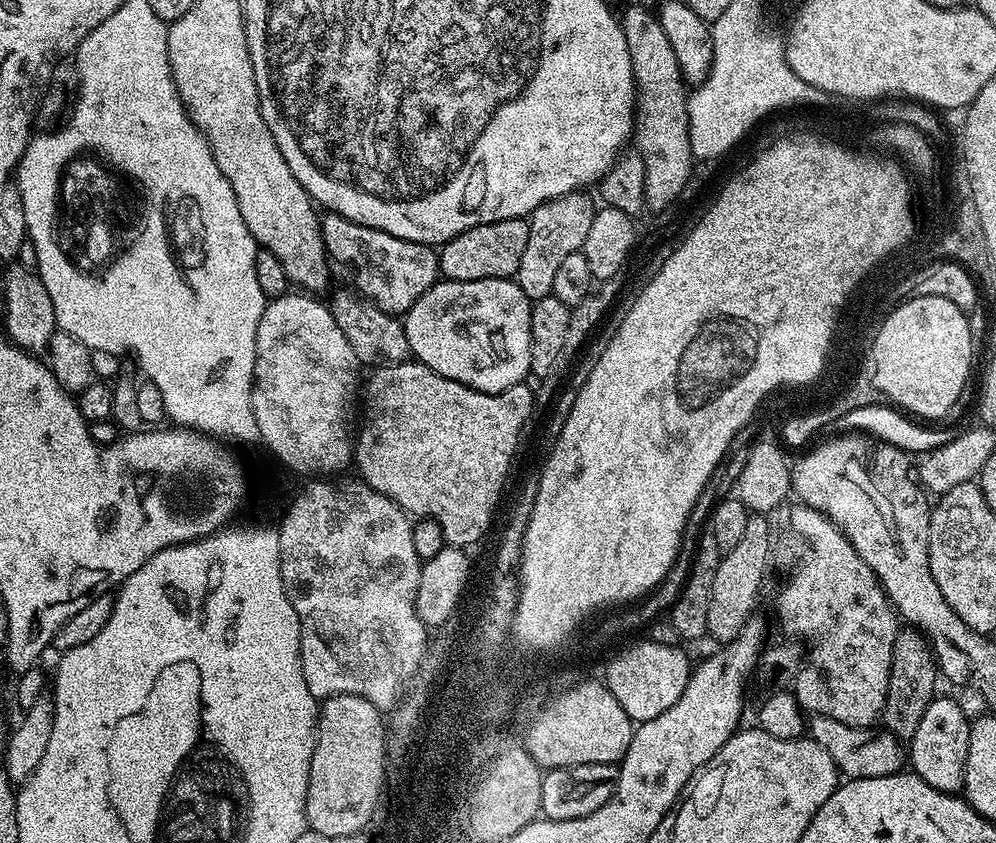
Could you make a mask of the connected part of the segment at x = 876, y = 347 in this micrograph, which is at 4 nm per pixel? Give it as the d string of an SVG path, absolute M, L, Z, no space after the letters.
M914 297L897 304L883 318L872 342L877 390L913 417L943 421L940 419L959 402L972 372L972 328L968 320L965 312L946 298Z

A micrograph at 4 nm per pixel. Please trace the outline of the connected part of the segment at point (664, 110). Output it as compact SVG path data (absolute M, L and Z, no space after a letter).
M632 4L624 16L622 12L622 23L638 93L634 144L646 166L644 203L649 209L668 210L686 191L689 180L694 176L684 76L680 72L678 58L674 58L674 46L670 46L670 38L666 38L666 30L662 30L659 15L653 9L651 12L644 4Z

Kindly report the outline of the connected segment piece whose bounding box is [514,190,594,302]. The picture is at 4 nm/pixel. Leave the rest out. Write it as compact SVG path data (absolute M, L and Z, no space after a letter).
M584 190L567 192L565 196L547 200L545 204L538 206L527 217L526 250L522 253L522 262L518 262L514 281L532 302L552 295L558 265L569 254L574 254L583 249L586 234L590 234L590 222L594 215L592 200L587 196L588 194Z

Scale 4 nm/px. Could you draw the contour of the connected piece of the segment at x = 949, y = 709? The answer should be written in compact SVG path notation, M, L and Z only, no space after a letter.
M937 695L930 706L926 706L926 714L922 714L922 722L918 722L918 730L914 730L907 745L911 771L922 778L922 782L934 786L934 790L959 793L964 786L971 729L970 716L964 713L963 706L948 696Z

